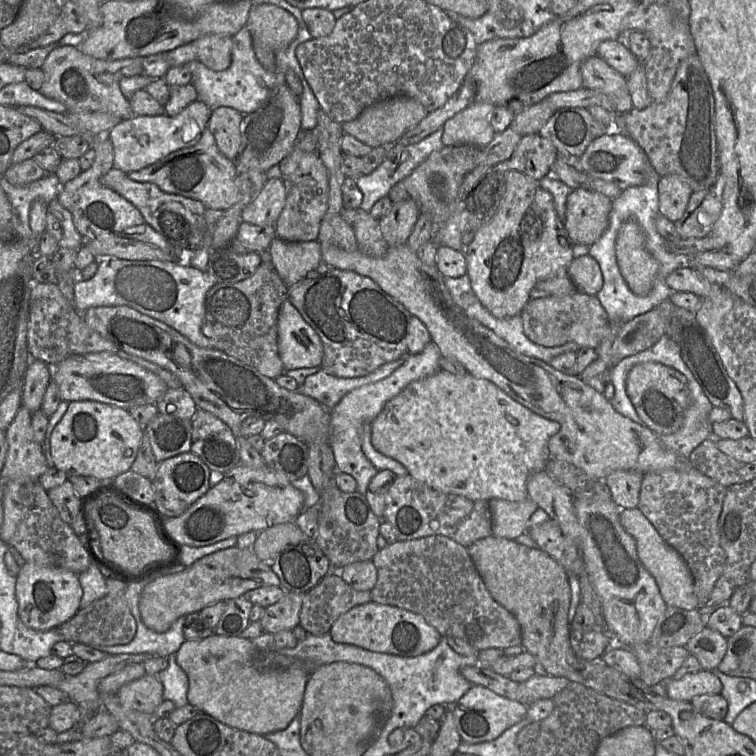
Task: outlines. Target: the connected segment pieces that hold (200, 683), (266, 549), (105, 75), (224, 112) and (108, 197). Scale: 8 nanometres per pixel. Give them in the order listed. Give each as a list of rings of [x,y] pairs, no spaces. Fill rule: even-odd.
[[[212,634],[201,640],[186,640],[175,653],[188,677],[188,703],[230,727],[259,735],[285,729],[300,714],[310,673],[303,667],[270,669],[260,665],[260,651],[250,639]]]
[[[292,521],[278,524],[258,532],[253,552],[263,562],[270,563],[287,545],[296,545],[308,537]]]
[[[61,45],[48,54],[41,70],[44,82],[39,91],[47,98],[63,103],[67,111],[100,111],[122,120],[134,115],[128,98],[120,90],[119,82],[124,77],[142,74],[141,57],[102,60],[82,53],[76,46]]]
[[[221,106],[212,110],[207,124],[219,151],[233,161],[236,160],[241,145],[243,116],[234,108]]]
[[[107,135],[97,136],[91,148],[95,151],[91,167],[62,185],[57,197],[58,202],[71,213],[73,223],[83,239],[127,237],[170,252],[178,261],[178,250],[145,221],[141,212],[120,194],[101,183],[102,177],[114,167],[114,148],[110,138]]]

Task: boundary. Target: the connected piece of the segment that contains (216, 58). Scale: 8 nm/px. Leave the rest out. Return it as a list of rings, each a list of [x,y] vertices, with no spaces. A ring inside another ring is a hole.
[[[209,34],[192,41],[197,60],[214,71],[223,71],[231,64],[232,36]]]

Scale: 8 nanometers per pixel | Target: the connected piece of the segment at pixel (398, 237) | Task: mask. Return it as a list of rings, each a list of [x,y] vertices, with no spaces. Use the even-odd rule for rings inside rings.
[[[413,200],[395,203],[390,212],[379,220],[379,226],[389,247],[405,245],[418,221],[420,210]]]

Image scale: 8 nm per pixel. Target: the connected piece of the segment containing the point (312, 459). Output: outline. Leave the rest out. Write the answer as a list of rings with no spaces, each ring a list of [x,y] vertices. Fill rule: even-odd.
[[[328,443],[306,445],[309,449],[307,475],[320,495],[318,531],[314,542],[329,559],[331,571],[351,563],[372,560],[378,551],[381,519],[375,515],[365,495],[358,491],[346,493],[339,489],[335,481],[336,462]]]

